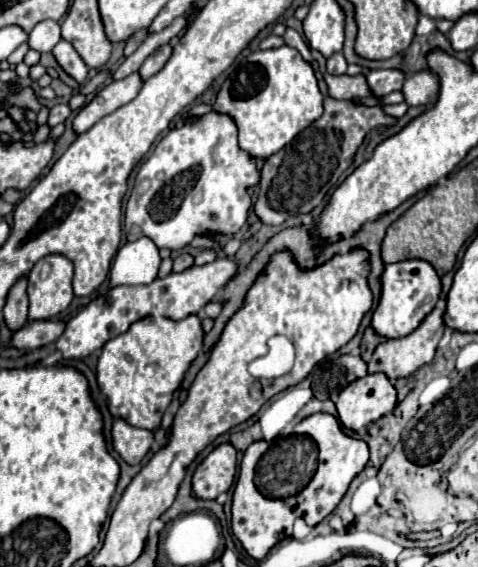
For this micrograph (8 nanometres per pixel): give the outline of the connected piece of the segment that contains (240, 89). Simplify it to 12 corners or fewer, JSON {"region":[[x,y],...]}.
{"region":[[294,47],[250,53],[212,109],[268,159],[322,115]]}

